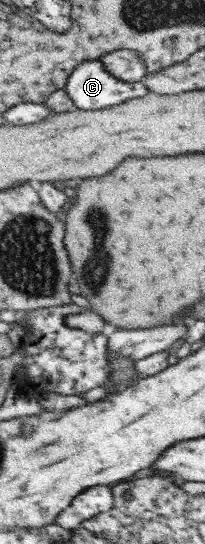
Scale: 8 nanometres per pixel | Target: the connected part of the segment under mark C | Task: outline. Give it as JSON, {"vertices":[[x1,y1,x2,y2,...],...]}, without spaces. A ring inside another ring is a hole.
{"vertices":[[101,59,81,63,67,82,65,92,79,109,99,111,123,104,126,100,150,94,149,88,140,83,119,80,107,70]]}

